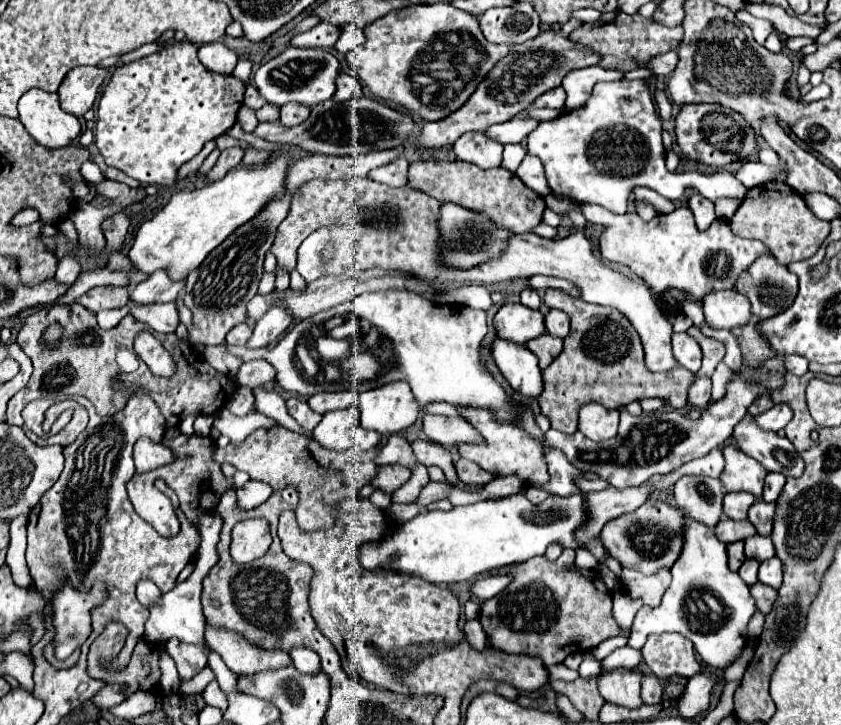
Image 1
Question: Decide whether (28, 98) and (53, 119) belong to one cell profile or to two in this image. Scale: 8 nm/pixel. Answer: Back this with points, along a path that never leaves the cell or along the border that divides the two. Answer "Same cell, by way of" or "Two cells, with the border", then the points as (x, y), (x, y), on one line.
Same cell, by way of (38, 110), (53, 117)

